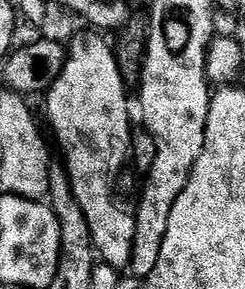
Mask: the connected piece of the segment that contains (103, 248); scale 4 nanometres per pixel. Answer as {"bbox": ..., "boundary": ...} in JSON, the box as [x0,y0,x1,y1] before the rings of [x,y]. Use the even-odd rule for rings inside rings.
{"bbox":[44,32,133,272],"boundary":[[[89,32],[82,38],[77,38],[73,43],[68,43],[67,57],[63,72],[54,80],[44,95],[45,114],[49,117],[49,126],[57,133],[61,146],[65,149],[63,165],[69,171],[69,183],[73,189],[73,199],[83,208],[83,216],[87,216],[87,228],[91,228],[91,240],[96,257],[102,263],[113,266],[118,272],[128,267],[133,251],[133,235],[113,234],[112,226],[104,223],[107,218],[113,220],[117,214],[124,210],[125,206],[117,199],[117,177],[121,169],[130,161],[130,133],[129,126],[129,102],[125,99],[125,82],[123,71],[119,65],[119,59],[114,47],[104,42],[102,35],[97,32]]]}

